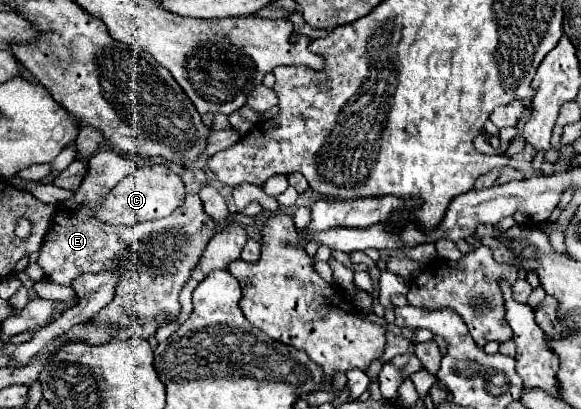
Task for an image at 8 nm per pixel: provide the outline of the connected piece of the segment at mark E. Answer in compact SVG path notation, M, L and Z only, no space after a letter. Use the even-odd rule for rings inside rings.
M235 128L225 130L211 130L207 136L207 148L195 162L171 162L167 160L167 168L177 172L185 184L185 202L175 210L171 216L165 216L161 220L151 220L135 226L111 226L105 222L99 222L95 218L97 208L103 204L103 198L111 192L111 188L133 174L137 170L136 164L123 156L119 156L111 150L101 150L95 156L89 158L89 174L85 176L81 188L73 194L73 198L57 204L53 226L49 230L47 242L39 250L37 264L45 270L45 278L51 282L69 286L75 276L83 272L103 272L109 270L121 278L121 286L117 286L115 298L111 304L107 304L93 322L109 322L119 326L121 332L117 332L119 338L129 336L141 336L149 338L155 334L155 326L163 322L169 314L169 318L179 316L179 292L183 284L189 280L191 270L197 266L197 260L201 258L207 240L217 232L217 224L211 220L211 216L205 214L203 204L197 196L197 190L205 186L205 174L203 166L209 156L217 154L219 150L229 148L231 144L239 142L241 134ZM143 244L143 252L135 252L135 248ZM133 318L139 318L139 326L131 324Z

